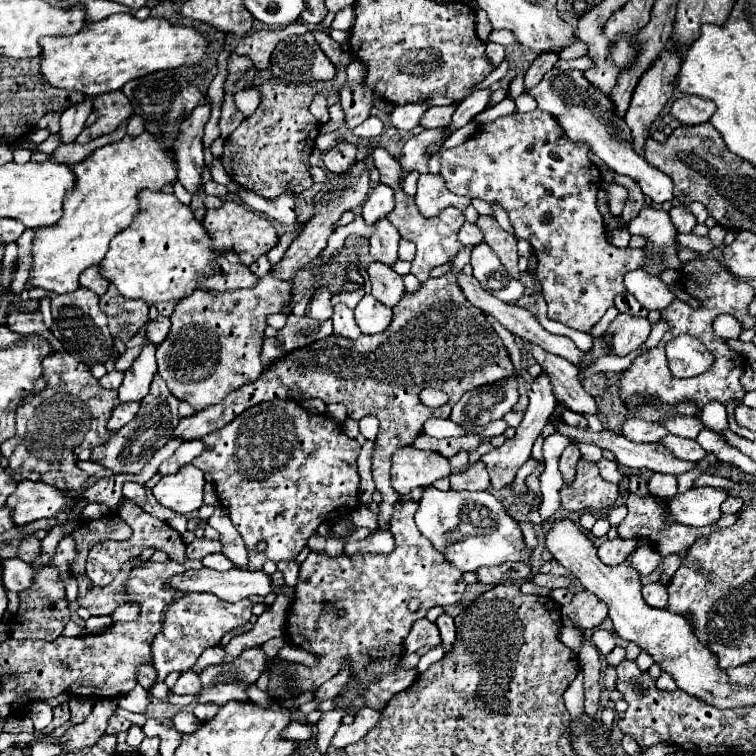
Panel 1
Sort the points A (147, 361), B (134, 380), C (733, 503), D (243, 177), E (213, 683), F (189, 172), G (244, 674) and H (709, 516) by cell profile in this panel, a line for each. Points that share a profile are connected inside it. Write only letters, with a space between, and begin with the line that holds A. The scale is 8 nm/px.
A B
C
D
E G
F
H

